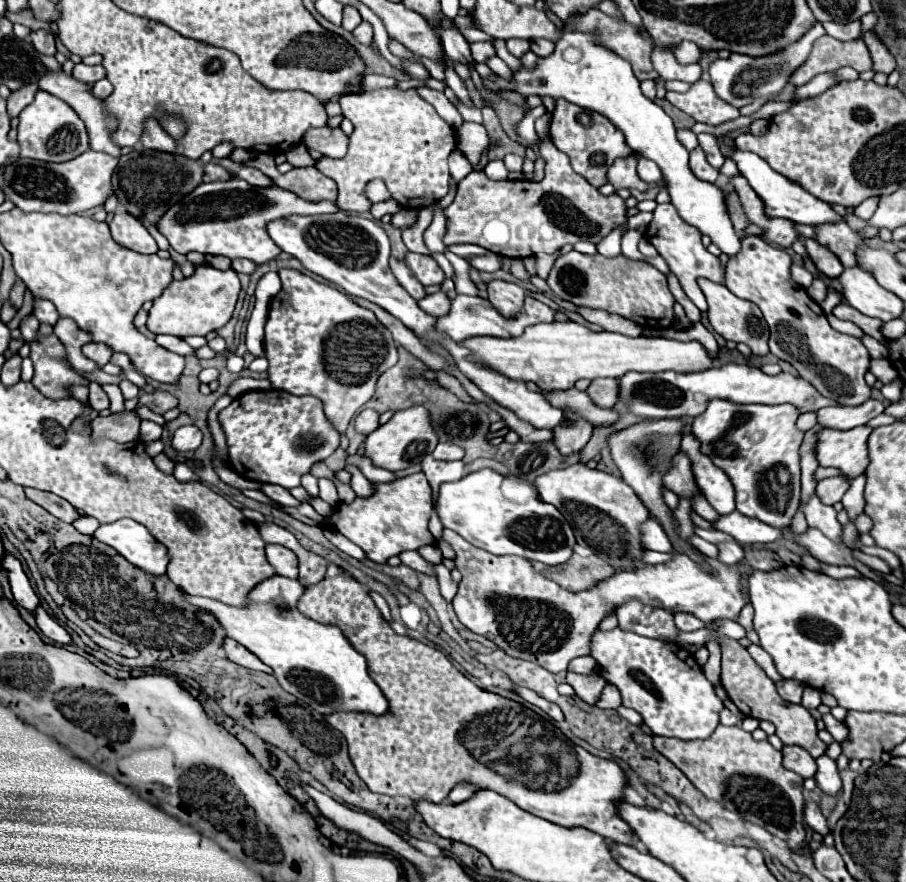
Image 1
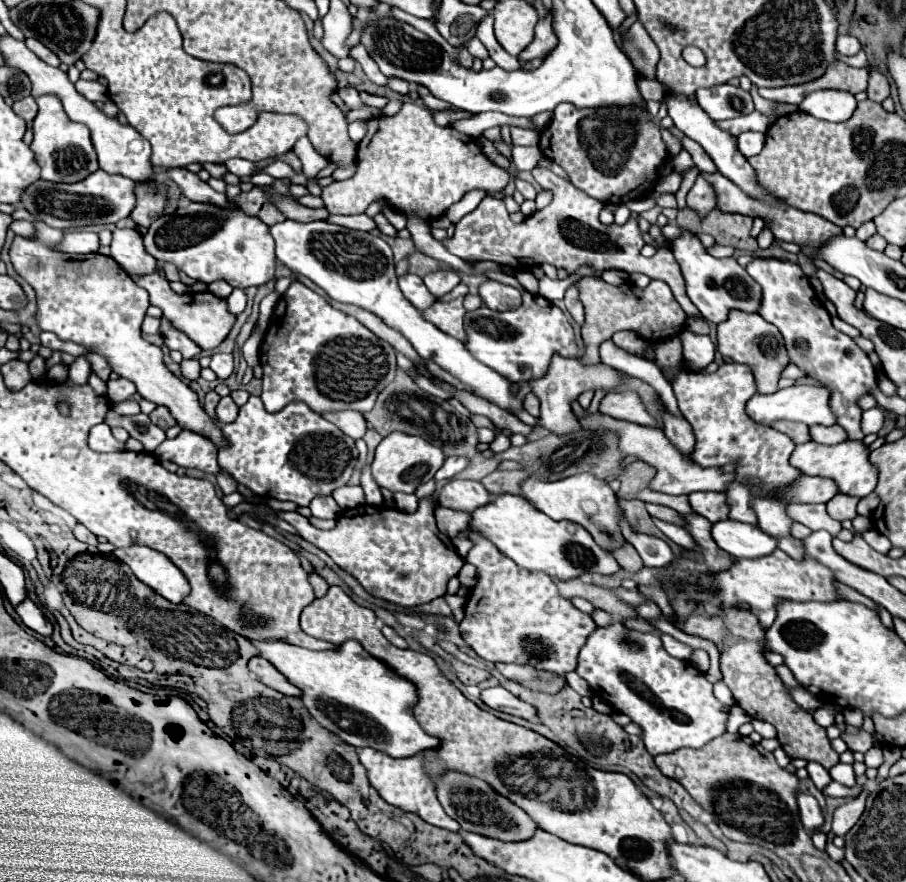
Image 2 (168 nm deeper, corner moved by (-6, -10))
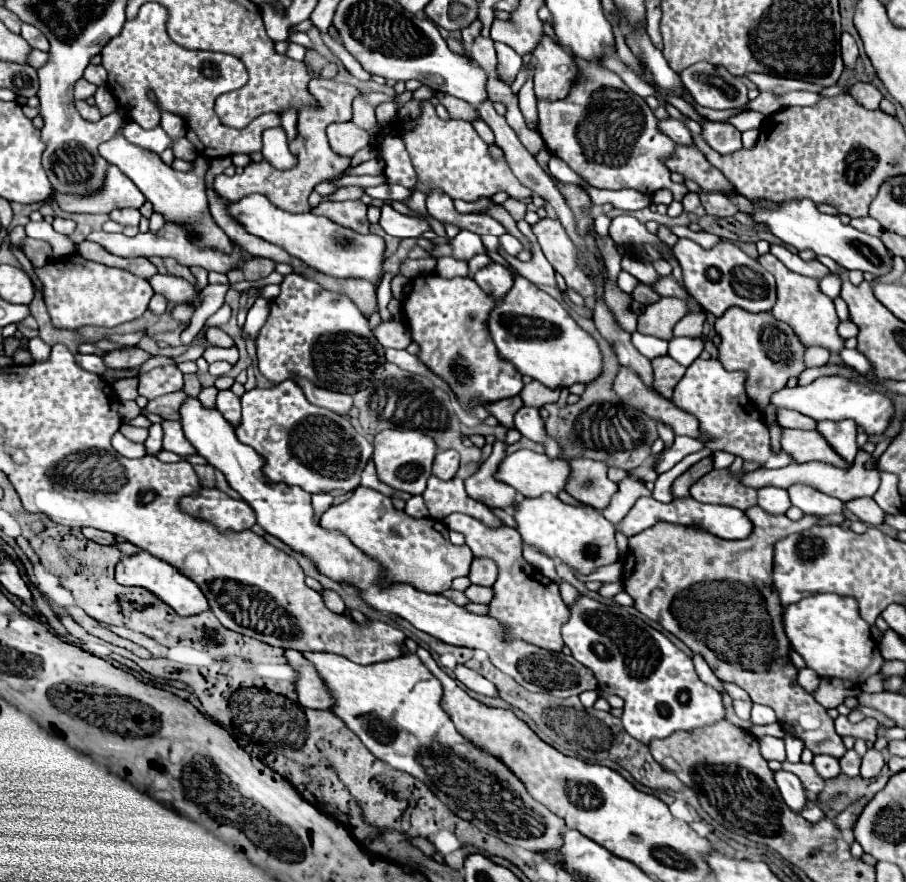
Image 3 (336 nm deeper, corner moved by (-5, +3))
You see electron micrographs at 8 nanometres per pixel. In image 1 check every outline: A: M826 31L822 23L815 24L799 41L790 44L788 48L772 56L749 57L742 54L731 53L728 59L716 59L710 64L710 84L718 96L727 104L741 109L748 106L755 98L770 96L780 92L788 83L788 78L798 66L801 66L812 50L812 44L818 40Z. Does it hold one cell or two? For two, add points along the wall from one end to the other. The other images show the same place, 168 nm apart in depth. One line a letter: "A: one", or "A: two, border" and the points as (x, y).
A: one

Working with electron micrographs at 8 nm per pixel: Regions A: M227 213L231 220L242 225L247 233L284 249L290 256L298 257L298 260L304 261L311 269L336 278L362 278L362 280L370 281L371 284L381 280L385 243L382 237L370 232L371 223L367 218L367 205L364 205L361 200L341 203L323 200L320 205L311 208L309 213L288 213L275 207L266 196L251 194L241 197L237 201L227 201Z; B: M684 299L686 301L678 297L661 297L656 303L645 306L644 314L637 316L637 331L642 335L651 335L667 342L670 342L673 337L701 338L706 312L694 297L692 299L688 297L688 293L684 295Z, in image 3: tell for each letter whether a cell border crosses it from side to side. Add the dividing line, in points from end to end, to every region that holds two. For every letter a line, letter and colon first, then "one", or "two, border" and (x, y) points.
A: two, border (310, 212), (327, 216), (337, 224), (345, 225), (357, 232), (369, 232)
B: two, border (686, 300), (688, 312), (673, 327), (673, 336)

